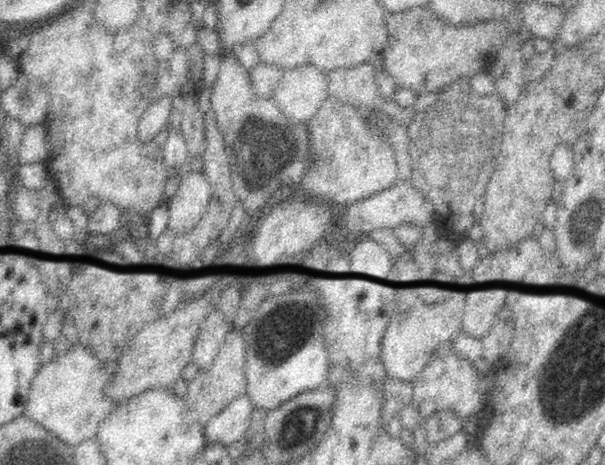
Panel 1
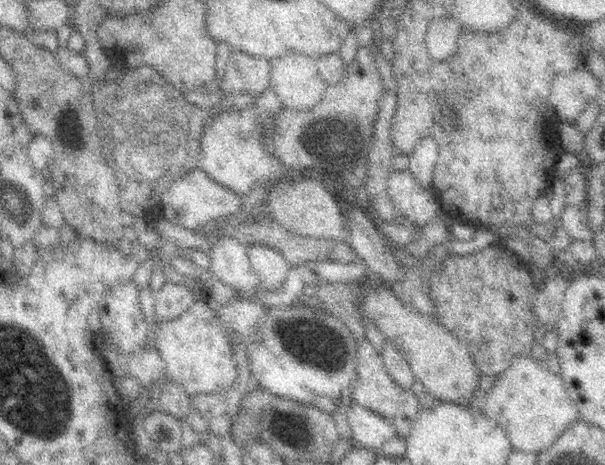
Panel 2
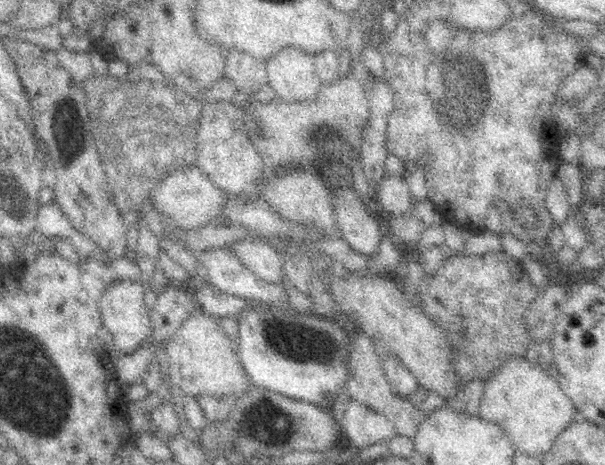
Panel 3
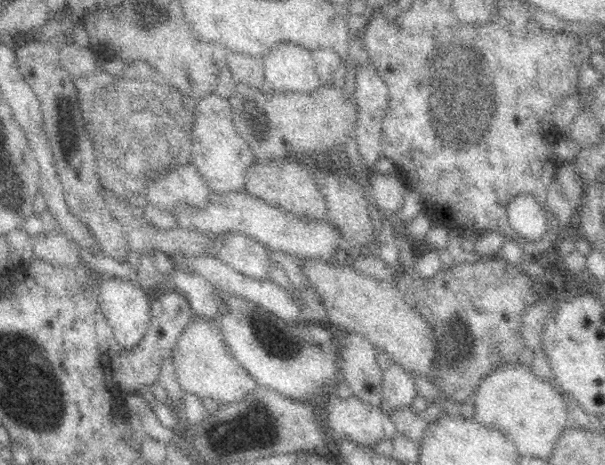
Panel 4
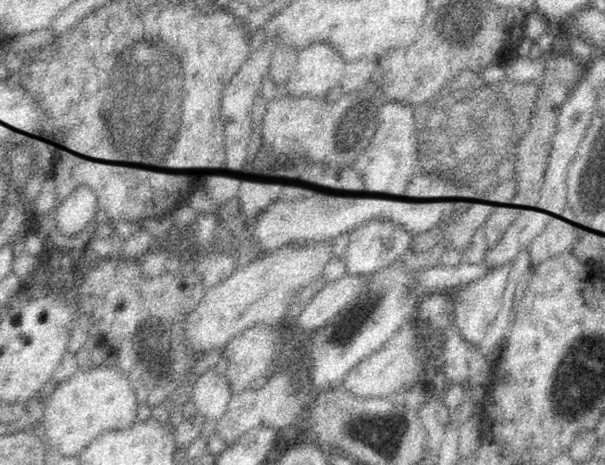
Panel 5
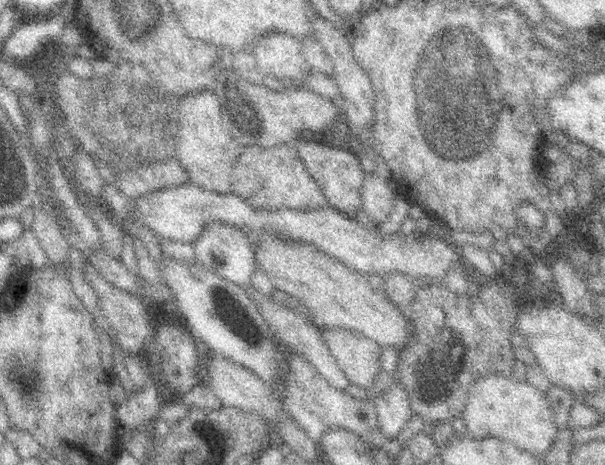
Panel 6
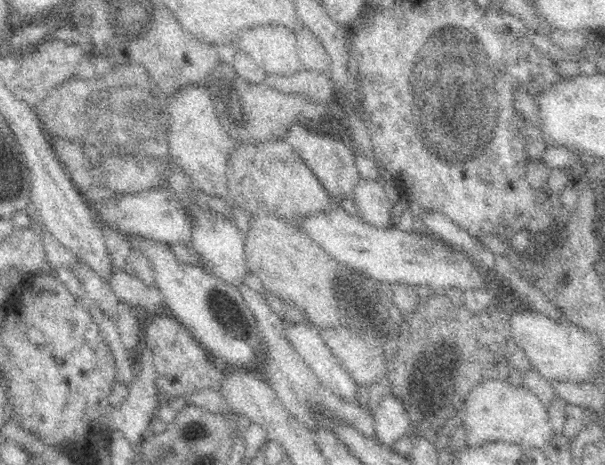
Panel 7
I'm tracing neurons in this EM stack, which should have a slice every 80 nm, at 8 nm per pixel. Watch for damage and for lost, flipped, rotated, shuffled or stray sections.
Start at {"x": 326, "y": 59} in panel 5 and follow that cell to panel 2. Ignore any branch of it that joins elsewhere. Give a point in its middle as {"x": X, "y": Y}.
{"x": 295, "y": 77}

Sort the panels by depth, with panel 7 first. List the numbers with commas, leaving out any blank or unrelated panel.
7, 6, 5, 4, 3, 2, 1

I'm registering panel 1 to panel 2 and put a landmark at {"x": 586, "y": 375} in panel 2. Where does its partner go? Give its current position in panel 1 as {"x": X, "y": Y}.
{"x": 19, "y": 368}

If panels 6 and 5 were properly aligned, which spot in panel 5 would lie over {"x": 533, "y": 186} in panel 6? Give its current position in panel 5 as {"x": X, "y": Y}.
{"x": 72, "y": 179}

